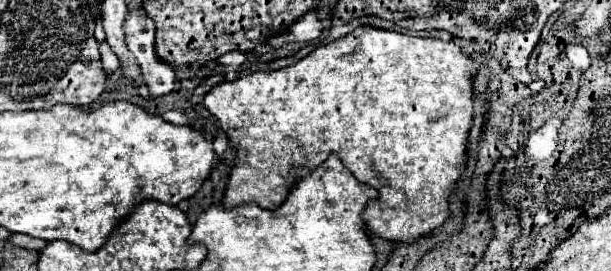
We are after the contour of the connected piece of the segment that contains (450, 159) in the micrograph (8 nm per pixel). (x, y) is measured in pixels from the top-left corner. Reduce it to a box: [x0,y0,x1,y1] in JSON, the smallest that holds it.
[204,26,480,242]

